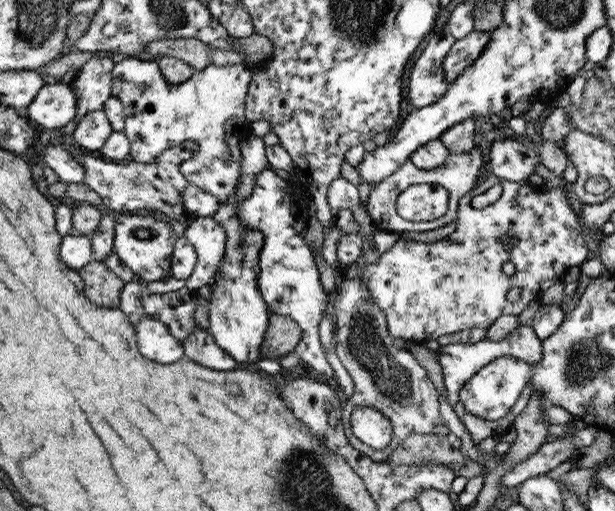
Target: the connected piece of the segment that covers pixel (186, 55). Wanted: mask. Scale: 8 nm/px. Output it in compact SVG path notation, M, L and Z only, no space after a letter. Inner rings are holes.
M164 37L149 42L143 48L148 54L162 54L186 62L195 70L202 70L211 65L212 50L207 44L195 38L171 39Z

